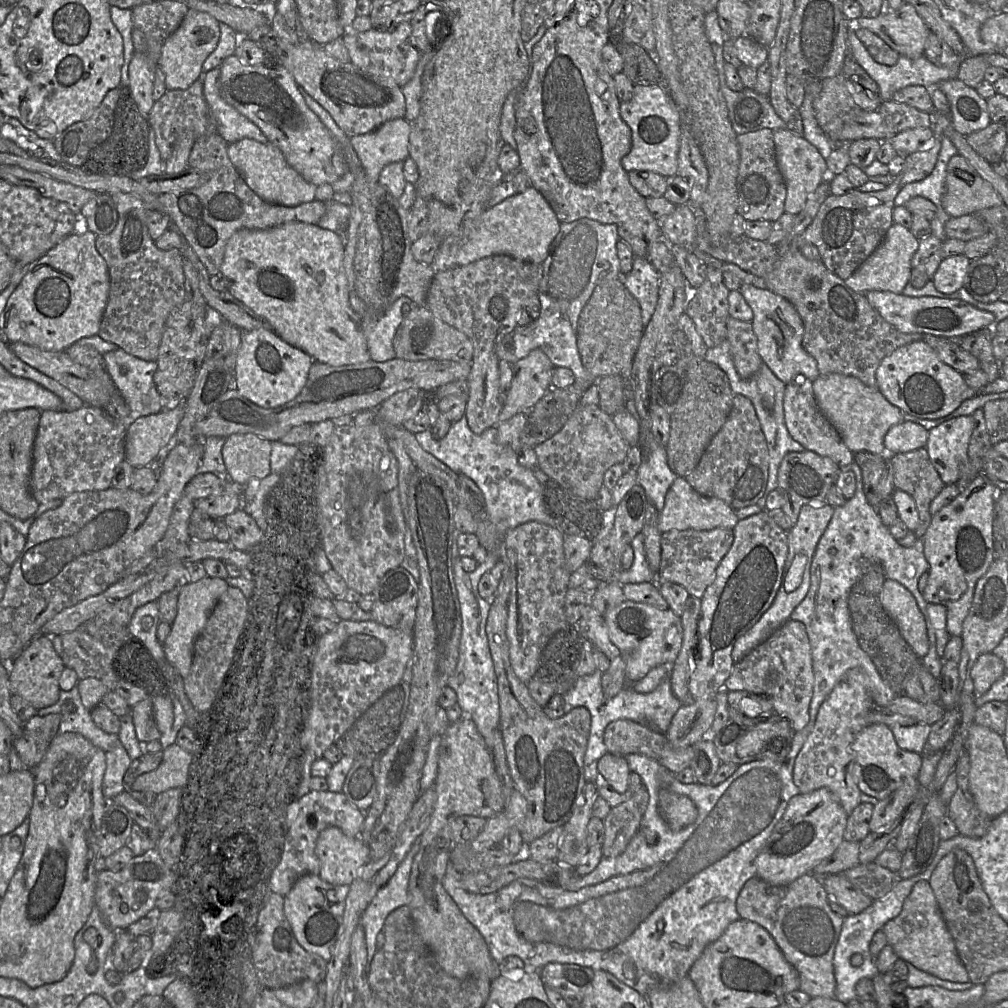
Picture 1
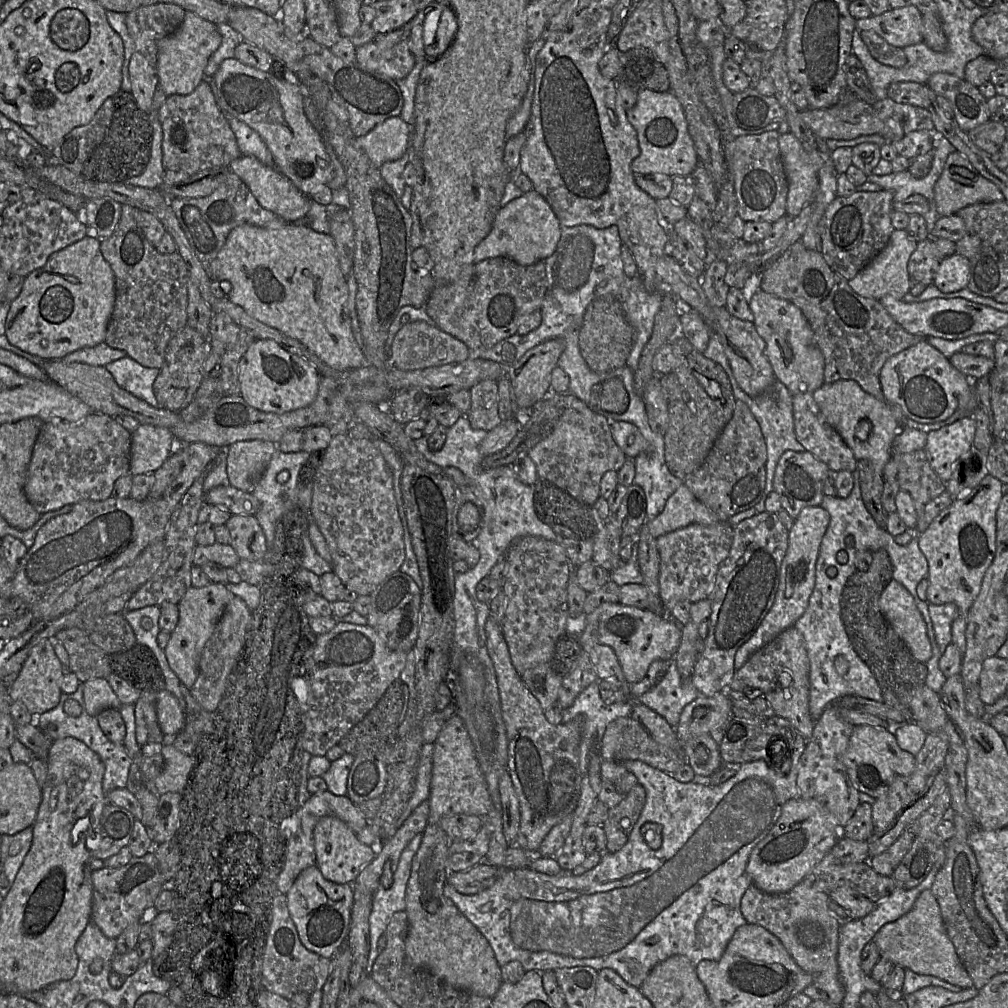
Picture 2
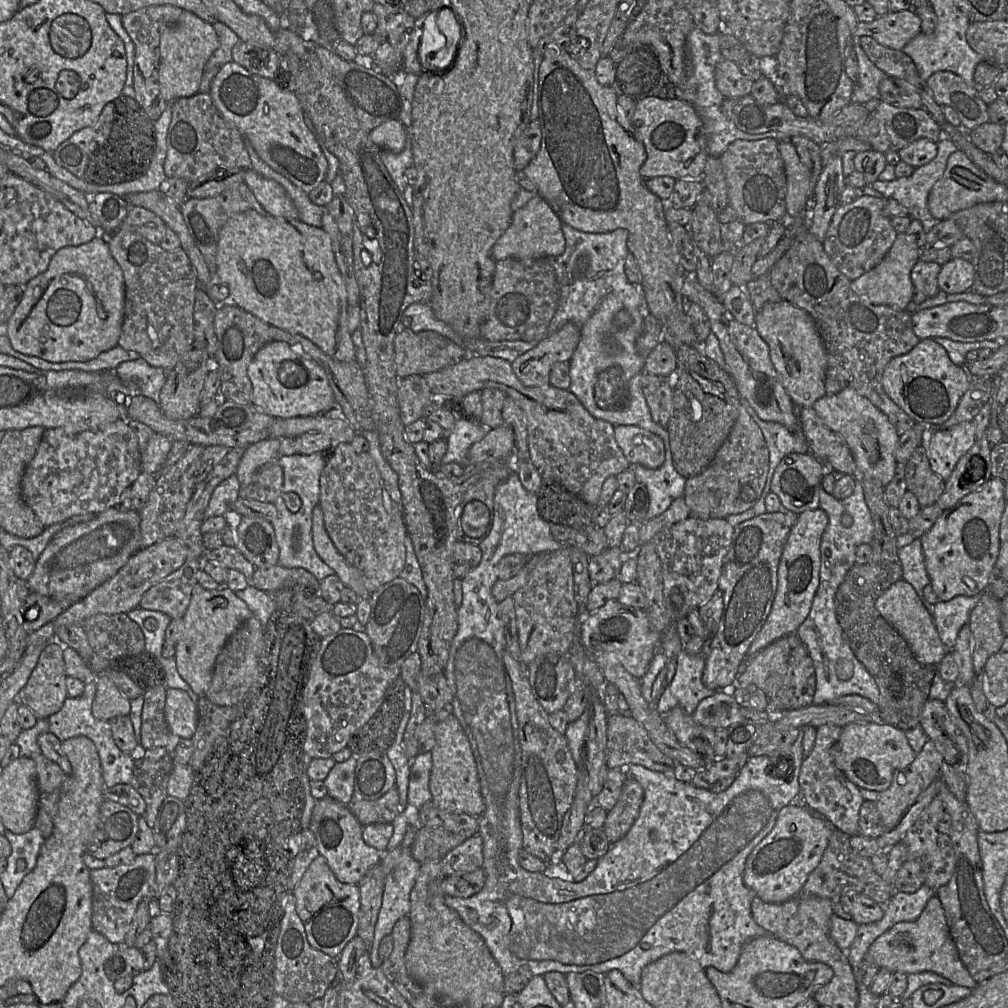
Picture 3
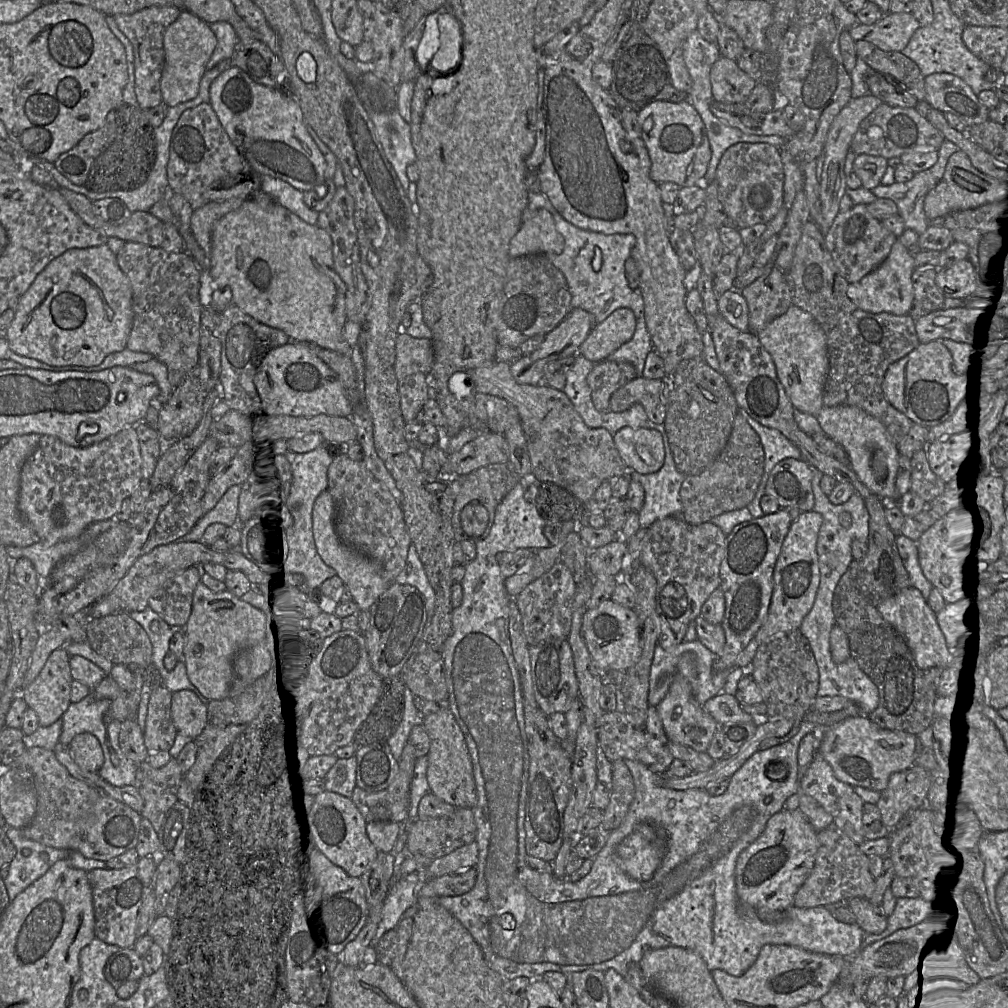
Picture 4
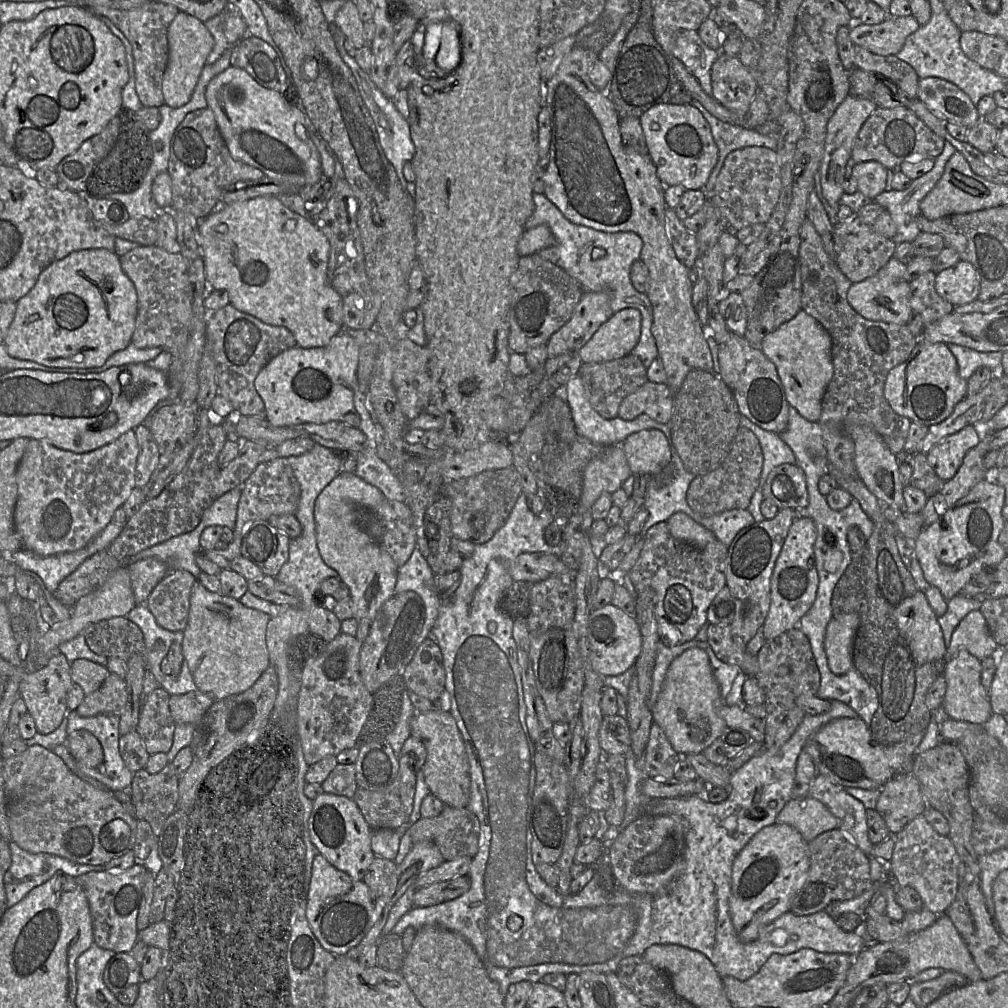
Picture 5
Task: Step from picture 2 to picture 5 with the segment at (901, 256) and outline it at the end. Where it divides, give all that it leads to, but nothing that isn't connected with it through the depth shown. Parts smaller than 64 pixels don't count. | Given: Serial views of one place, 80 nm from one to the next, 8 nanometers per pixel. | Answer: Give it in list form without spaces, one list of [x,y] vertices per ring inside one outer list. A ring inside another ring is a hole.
[[[892,257],[876,274],[861,282],[853,283],[847,293],[847,299],[852,308],[865,319],[904,325],[912,314],[909,294],[907,264]]]

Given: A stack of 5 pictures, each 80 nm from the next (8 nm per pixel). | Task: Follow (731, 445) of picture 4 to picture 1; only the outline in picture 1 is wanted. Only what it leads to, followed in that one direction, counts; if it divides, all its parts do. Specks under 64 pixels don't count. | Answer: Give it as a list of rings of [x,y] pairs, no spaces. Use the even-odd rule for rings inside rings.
[[[735,394],[726,422],[710,441],[698,465],[684,478],[700,495],[719,498],[737,511],[756,505],[762,498],[768,469],[768,448],[755,409],[747,397]]]

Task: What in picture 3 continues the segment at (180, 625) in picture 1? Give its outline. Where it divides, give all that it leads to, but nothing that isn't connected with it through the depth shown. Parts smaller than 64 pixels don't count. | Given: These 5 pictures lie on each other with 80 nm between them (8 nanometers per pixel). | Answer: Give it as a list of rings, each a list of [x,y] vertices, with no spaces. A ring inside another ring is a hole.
[[[198,583],[193,587],[189,606],[183,616],[184,629],[175,645],[174,658],[178,673],[198,696],[203,696],[207,691],[216,658],[229,637],[252,616],[248,605],[227,586],[209,590]]]

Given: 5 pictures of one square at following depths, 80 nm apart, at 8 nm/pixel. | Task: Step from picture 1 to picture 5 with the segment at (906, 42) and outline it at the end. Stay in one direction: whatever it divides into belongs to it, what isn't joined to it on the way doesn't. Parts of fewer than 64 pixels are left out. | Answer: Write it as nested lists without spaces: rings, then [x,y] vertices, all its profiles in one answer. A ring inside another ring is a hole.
[[[888,16],[875,25],[857,23],[849,27],[850,39],[854,45],[862,46],[878,55],[896,55],[903,48],[906,39],[920,27],[912,16]]]

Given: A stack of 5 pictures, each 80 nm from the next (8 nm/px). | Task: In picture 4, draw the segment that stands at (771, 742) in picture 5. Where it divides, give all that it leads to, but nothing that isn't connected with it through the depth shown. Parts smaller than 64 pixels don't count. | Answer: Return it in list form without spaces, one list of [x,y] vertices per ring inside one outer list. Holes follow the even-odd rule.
[[[800,630],[785,633],[781,636],[777,636],[777,638],[768,643],[761,644],[758,647],[756,655],[749,668],[750,676],[759,687],[763,696],[763,703],[767,708],[767,718],[769,720],[789,719],[794,722],[793,728],[785,736],[773,737],[761,743],[759,748],[761,748],[761,751],[765,751],[789,741],[796,735],[800,724],[803,721],[804,715],[811,709],[815,699],[817,698],[817,691],[819,688],[819,670],[809,641],[800,632]]]

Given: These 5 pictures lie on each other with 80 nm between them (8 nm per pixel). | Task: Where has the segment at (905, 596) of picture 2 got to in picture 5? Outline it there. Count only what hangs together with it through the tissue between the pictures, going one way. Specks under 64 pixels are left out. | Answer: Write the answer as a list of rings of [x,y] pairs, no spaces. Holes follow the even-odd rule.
[[[918,590],[896,610],[898,628],[921,664],[945,660],[947,647],[938,623],[924,592]],[[908,614],[908,616],[906,616]]]

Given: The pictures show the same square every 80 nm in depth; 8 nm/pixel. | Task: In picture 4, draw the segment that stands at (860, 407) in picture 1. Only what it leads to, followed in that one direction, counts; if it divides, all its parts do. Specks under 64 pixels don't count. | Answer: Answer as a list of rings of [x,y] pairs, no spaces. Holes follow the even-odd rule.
[[[847,405],[824,406],[816,418],[825,434],[844,448],[851,469],[870,492],[888,503],[897,503],[895,483],[900,454],[884,425],[860,408]]]

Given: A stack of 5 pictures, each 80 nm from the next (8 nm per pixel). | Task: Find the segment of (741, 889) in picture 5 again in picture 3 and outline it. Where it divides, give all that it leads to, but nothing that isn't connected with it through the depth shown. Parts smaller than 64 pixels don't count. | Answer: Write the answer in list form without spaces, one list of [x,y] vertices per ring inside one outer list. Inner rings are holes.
[[[792,803],[784,806],[773,829],[747,857],[744,884],[767,903],[782,903],[798,896],[810,873],[820,863],[833,829],[828,821],[806,806]]]

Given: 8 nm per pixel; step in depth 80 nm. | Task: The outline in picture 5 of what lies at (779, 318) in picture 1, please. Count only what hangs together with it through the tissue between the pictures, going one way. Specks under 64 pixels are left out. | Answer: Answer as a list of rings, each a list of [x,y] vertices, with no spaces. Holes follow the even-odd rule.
[[[803,309],[794,318],[766,335],[762,341],[762,351],[776,366],[788,403],[811,422],[817,422],[820,419],[822,400],[833,377],[831,349],[830,334]]]

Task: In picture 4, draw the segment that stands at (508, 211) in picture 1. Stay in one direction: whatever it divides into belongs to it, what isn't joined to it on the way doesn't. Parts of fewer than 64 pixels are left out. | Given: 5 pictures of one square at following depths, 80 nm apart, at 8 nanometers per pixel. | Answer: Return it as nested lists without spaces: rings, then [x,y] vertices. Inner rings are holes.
[[[539,209],[522,223],[520,230],[512,238],[509,256],[517,258],[548,252],[560,254],[564,247],[565,239],[557,230],[552,214],[546,209]]]

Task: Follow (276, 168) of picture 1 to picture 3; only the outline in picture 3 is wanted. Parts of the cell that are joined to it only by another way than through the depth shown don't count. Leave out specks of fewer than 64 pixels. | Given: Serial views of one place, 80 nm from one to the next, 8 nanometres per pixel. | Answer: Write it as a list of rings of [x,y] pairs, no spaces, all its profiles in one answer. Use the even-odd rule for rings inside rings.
[[[253,169],[241,171],[244,173],[245,183],[268,214],[288,219],[299,218],[296,206],[282,185],[261,176]]]

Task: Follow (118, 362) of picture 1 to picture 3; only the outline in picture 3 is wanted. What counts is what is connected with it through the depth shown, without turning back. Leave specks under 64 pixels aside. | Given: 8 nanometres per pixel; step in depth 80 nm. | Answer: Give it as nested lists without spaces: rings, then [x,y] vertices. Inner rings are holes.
[[[139,358],[119,364],[114,372],[123,383],[135,384],[141,395],[159,404],[160,392],[166,381],[164,369],[153,367]]]

